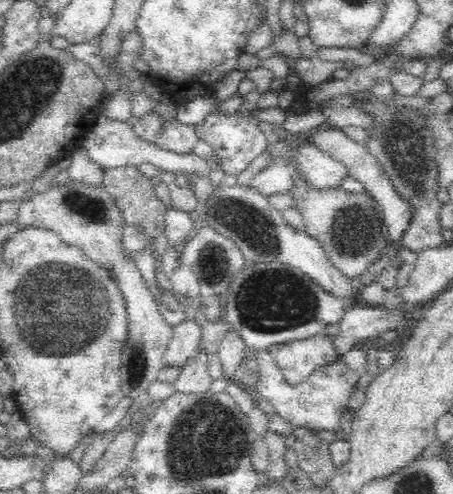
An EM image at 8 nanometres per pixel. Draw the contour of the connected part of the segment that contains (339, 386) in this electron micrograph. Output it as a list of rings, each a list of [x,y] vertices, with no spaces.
[[[354,348],[340,355],[332,364],[323,365],[315,369],[306,380],[298,384],[289,384],[284,378],[281,369],[276,365],[271,354],[263,351],[254,355],[260,370],[260,379],[256,388],[259,393],[276,410],[276,413],[292,429],[308,428],[310,432],[340,430],[340,418],[347,412],[348,401],[359,378],[365,374],[368,362],[368,350],[366,348]]]

